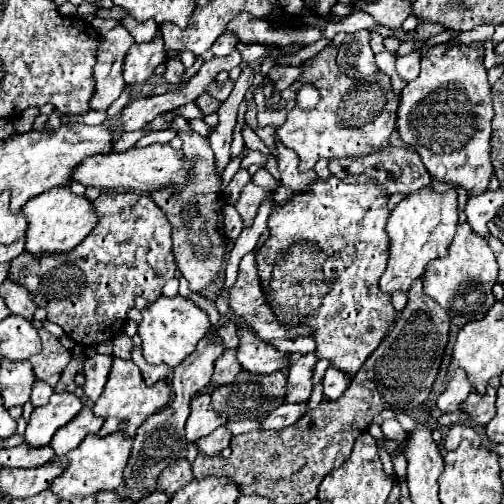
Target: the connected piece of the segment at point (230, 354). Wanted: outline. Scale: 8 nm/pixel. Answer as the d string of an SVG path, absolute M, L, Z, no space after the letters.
M226 349L224 351L224 357L220 357L216 361L216 367L214 367L214 375L212 375L212 381L216 385L226 385L226 383L232 383L234 377L242 371L240 363L236 361L236 349Z

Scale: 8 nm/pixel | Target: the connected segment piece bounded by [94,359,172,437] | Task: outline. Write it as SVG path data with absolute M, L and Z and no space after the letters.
M114 359L104 393L98 397L98 401L94 405L94 415L102 417L106 421L102 429L124 429L126 435L134 437L136 429L146 421L146 417L154 415L156 411L164 409L170 403L170 395L172 395L172 389L168 385L168 381L158 381L156 385L148 387L144 383L138 367L132 361Z

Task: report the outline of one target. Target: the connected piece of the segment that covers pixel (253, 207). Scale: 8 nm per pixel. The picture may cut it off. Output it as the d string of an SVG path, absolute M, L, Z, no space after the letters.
M252 181L244 187L244 191L242 191L242 195L240 195L238 203L236 203L236 209L238 209L238 213L240 213L240 217L242 217L242 221L244 221L246 227L252 225L258 207L260 207L270 195L272 195L270 189L258 187L258 185L254 185Z

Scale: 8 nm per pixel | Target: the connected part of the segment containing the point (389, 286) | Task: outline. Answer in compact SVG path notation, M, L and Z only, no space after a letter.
M424 187L416 193L410 193L402 203L398 203L388 219L386 231L390 237L390 259L384 275L380 277L380 291L394 293L412 287L416 279L424 277L424 269L432 259L448 253L448 245L456 233L458 223L458 203L456 189L446 193L436 193L430 187Z

